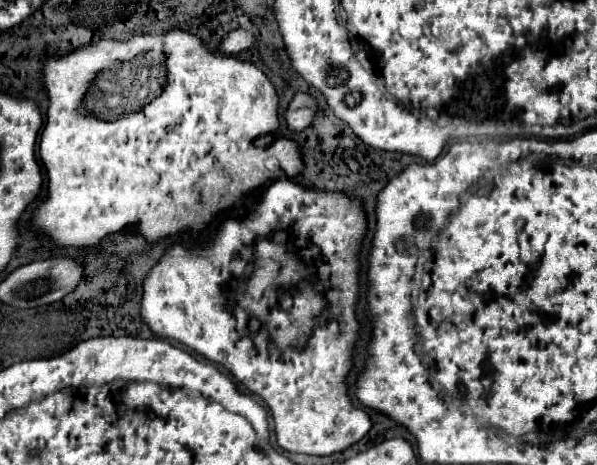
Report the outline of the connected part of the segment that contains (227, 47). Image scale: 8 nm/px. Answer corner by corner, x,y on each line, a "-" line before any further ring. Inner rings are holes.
237,28
237,30
233,30
233,32
229,32
225,36
225,40
221,44
221,50
225,54
235,54
235,52
241,52
245,48
251,48
255,42
257,42
257,36
255,34
251,34
249,30

